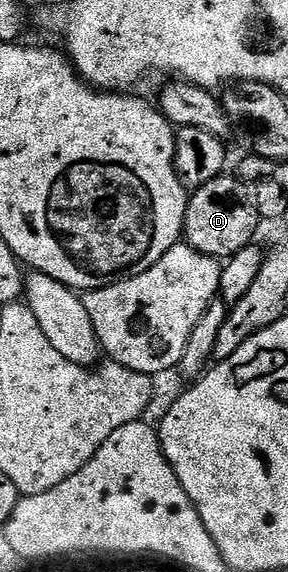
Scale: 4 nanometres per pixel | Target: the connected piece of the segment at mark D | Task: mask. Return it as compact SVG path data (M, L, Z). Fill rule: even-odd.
M222 173L219 178L207 181L207 185L196 188L190 194L183 239L199 253L225 261L254 242L253 234L262 223L261 208L249 184L232 174Z

